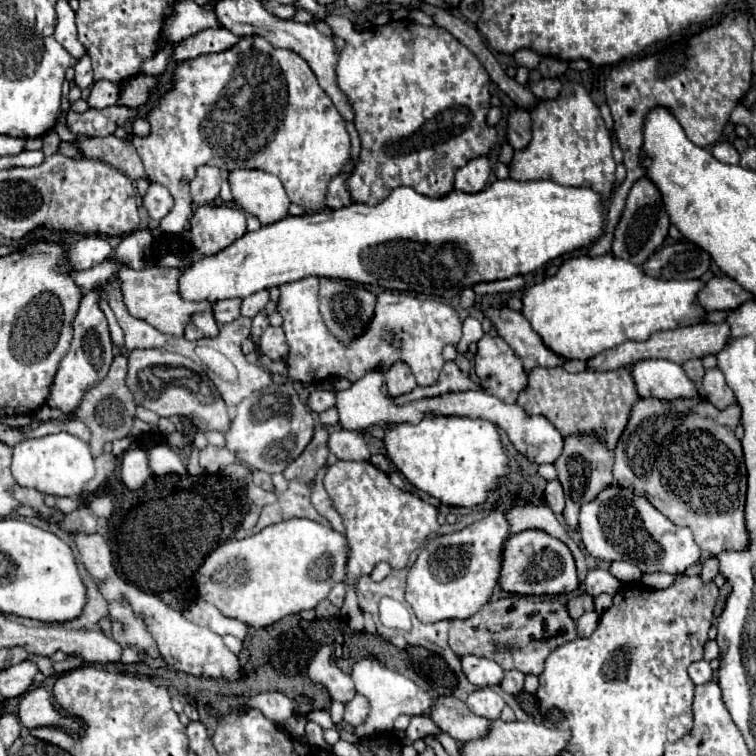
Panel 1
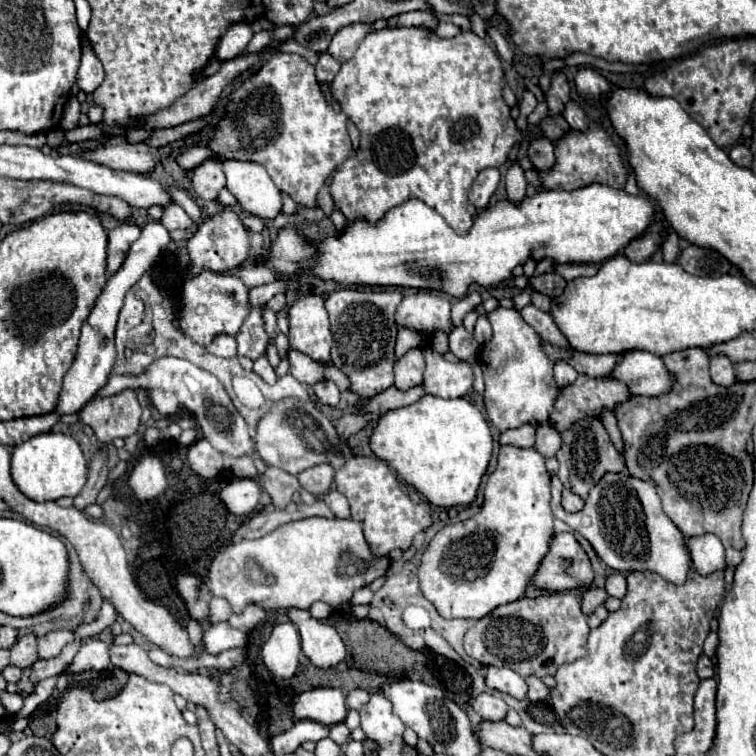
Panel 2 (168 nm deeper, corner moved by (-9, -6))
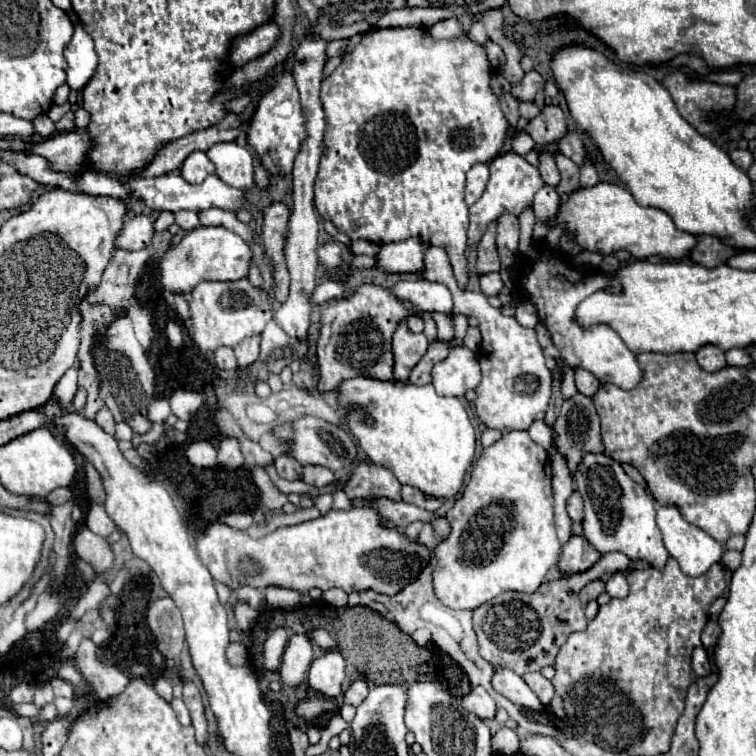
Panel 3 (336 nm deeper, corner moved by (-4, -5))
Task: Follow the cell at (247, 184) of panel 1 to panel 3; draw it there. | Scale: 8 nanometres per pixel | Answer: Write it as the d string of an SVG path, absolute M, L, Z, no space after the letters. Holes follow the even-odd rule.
M216 143L206 151L216 167L216 175L230 187L240 191L254 189L254 159L248 149L236 143Z

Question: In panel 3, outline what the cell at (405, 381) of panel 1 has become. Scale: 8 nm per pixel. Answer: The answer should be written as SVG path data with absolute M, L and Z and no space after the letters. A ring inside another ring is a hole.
M402 321L392 339L392 353L394 353L394 379L406 381L410 371L418 365L418 361L426 355L428 341L424 333L410 333L406 321Z

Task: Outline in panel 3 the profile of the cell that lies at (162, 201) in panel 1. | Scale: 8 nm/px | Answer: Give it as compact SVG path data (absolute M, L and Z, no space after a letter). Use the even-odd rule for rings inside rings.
M178 211L178 213L174 213L174 221L176 221L176 225L178 225L180 229L184 229L184 231L196 229L196 227L200 225L196 211Z

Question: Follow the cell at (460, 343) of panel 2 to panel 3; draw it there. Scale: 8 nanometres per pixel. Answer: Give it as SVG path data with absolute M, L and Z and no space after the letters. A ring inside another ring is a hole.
M432 313L432 319L438 325L438 339L452 347L454 345L454 323L452 323L452 317L450 315L442 315L442 313Z

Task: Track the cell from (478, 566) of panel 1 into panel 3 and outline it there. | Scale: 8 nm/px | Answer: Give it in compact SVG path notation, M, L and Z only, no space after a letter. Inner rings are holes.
M512 431L482 451L462 499L446 513L452 531L434 549L438 561L432 573L434 595L446 607L472 611L504 591L534 593L542 585L548 569L556 565L562 547L554 529L552 483L546 467L550 467L548 453L526 431Z

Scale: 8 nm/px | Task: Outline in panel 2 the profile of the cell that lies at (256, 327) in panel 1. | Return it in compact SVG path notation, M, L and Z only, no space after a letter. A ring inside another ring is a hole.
M261 356L259 360L255 360L255 364L253 364L253 372L255 372L259 378L263 378L267 384L275 384L275 380L277 380L275 370L269 366L269 362L267 362L265 356Z

